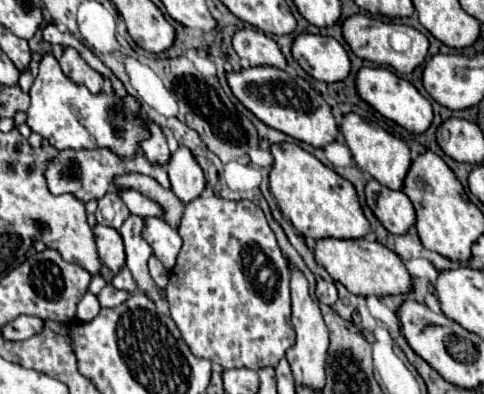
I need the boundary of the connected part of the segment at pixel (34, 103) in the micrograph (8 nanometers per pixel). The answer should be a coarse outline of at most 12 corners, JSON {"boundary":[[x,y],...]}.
{"boundary":[[43,55],[27,125],[57,149],[139,151],[131,95],[91,95]]}

